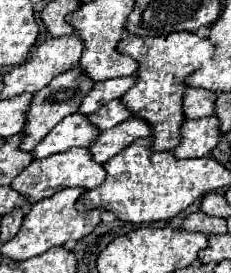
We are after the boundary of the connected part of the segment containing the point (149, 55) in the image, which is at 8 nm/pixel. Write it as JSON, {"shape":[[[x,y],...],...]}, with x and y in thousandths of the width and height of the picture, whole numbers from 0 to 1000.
{"shape":[[[758,114],[697,136],[602,136],[550,128],[515,172],[541,201],[567,201],[602,223],[602,289],[593,304],[524,355],[524,370],[576,407],[584,429],[610,429],[662,465],[662,553],[749,553],[784,509],[792,421],[792,333],[810,333],[810,282],[853,260],[887,223],[931,209],[931,172],[896,136],[861,136],[827,114]]]}

